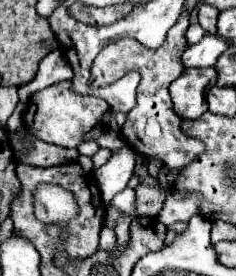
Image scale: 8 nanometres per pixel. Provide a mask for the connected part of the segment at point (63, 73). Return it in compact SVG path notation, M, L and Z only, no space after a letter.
M50 52L42 62L40 62L40 70L36 74L36 78L24 86L18 88L18 96L20 102L28 102L30 96L46 86L52 86L58 80L70 80L72 78L72 70L68 66L68 62L64 60L62 52Z

